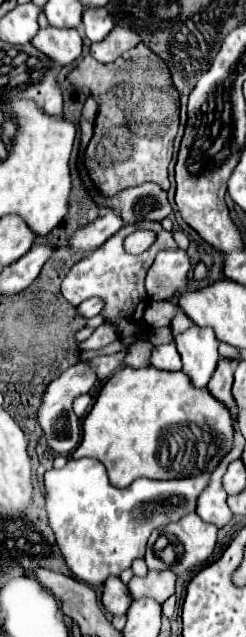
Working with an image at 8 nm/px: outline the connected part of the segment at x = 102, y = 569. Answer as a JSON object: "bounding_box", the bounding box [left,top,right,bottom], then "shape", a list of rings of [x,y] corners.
{"bounding_box":[44,458,210,586],"shape":[[[68,458],[66,466],[60,470],[48,470],[44,474],[44,502],[48,512],[48,524],[54,530],[56,544],[62,552],[62,558],[70,572],[92,586],[102,586],[108,576],[120,576],[122,570],[130,568],[136,558],[144,558],[146,542],[150,534],[158,526],[166,526],[166,522],[178,522],[178,518],[196,512],[196,500],[200,492],[208,486],[210,474],[200,474],[198,478],[182,478],[182,480],[148,480],[138,478],[128,488],[114,488],[108,482],[106,468],[102,462],[94,458]]]}

